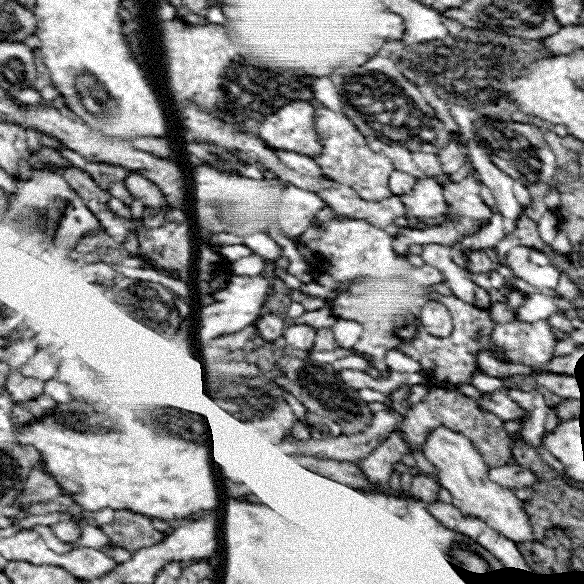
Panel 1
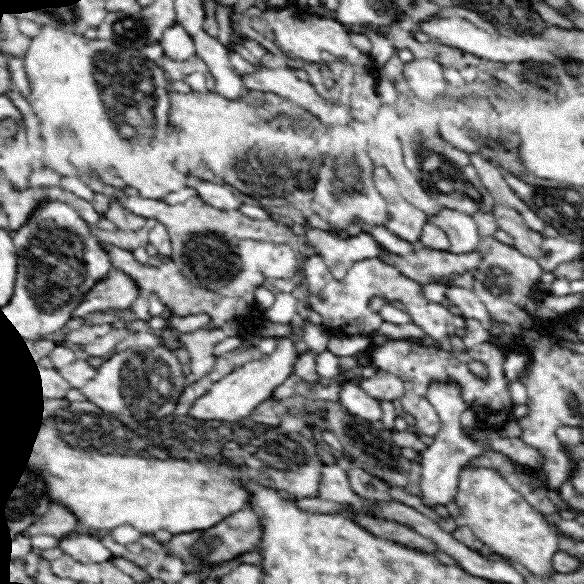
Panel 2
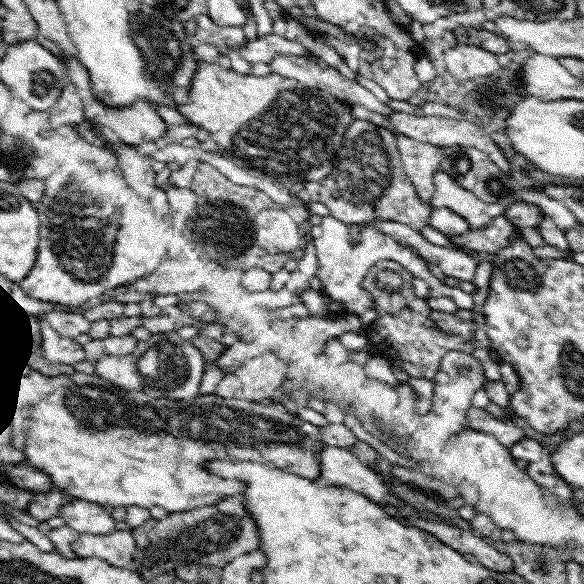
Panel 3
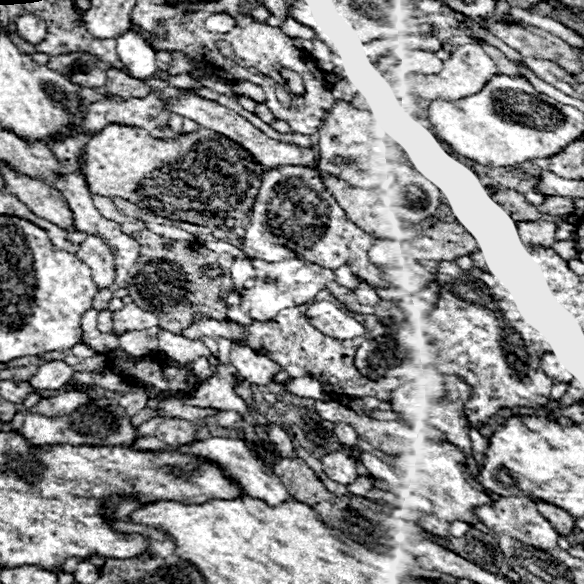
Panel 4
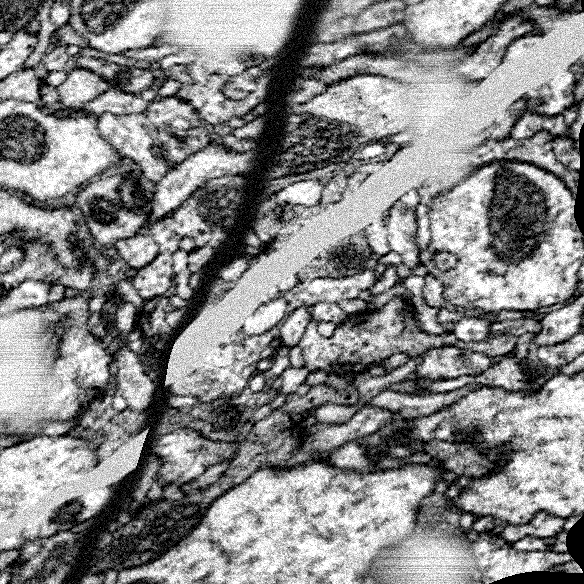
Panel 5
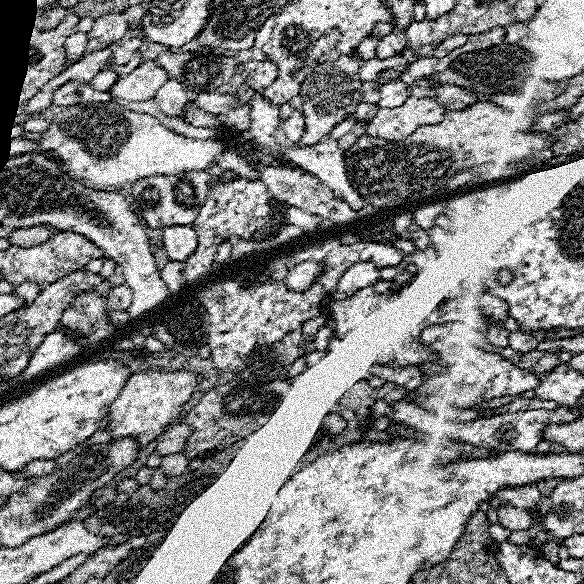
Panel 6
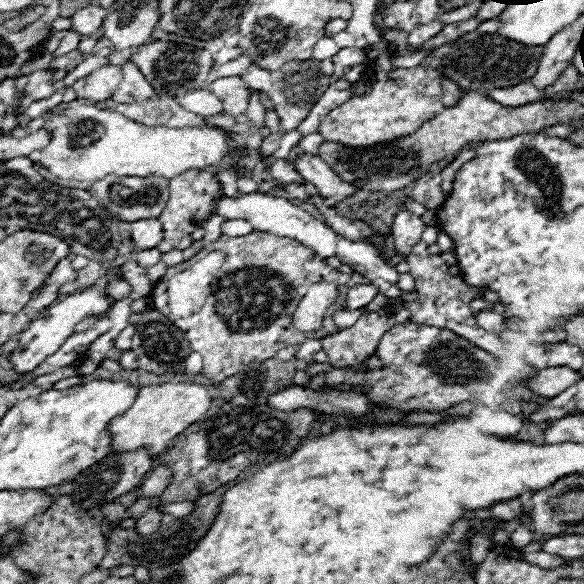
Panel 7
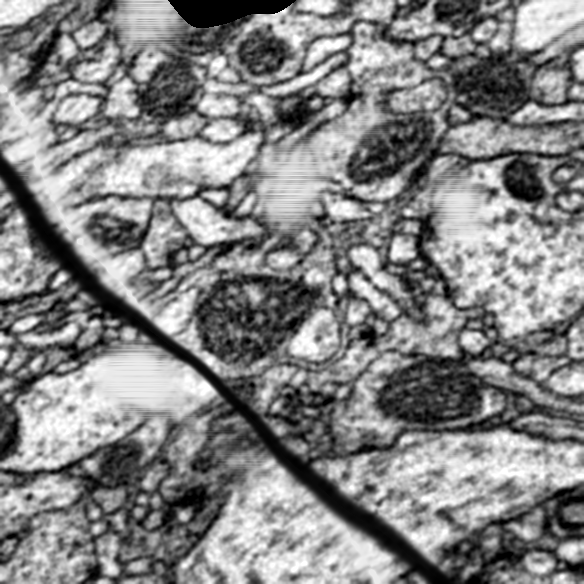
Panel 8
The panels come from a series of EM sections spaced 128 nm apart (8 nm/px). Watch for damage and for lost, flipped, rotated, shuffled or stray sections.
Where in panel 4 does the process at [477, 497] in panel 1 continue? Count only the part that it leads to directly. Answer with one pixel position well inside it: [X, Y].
[433, 470]

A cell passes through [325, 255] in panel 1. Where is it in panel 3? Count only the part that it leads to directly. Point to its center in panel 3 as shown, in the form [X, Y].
[342, 269]

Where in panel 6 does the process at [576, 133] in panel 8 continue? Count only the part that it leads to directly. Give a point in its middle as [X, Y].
[408, 172]

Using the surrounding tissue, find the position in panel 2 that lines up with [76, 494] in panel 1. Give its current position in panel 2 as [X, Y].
[106, 514]

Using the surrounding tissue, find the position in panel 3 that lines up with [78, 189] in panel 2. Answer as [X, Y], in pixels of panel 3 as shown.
[94, 160]

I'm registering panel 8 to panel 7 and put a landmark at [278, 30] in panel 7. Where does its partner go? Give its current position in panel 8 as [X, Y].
[269, 52]

